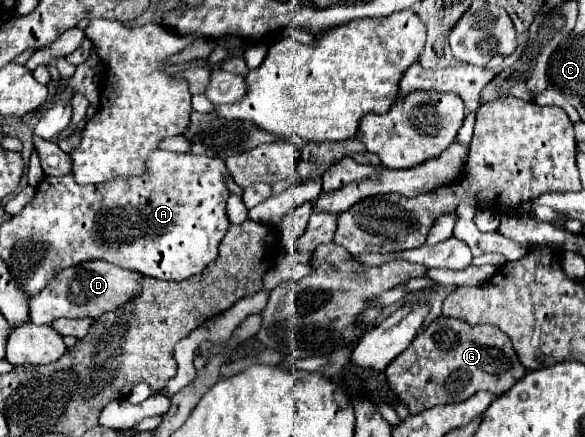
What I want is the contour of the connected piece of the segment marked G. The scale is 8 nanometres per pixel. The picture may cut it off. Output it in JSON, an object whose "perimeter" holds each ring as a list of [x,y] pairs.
{"perimeter":[[[438,317],[432,321],[390,367],[386,377],[396,395],[408,405],[412,413],[422,409],[464,401],[476,391],[492,391],[494,395],[506,393],[526,369],[516,357],[512,341],[494,325],[468,325],[458,319]]]}

